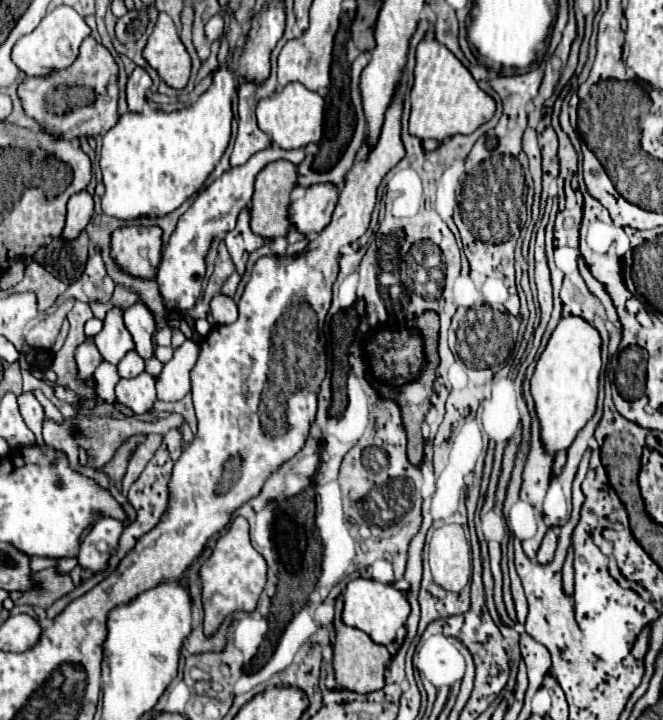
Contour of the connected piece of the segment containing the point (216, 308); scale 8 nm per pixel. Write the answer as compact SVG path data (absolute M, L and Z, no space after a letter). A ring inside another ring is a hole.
M219 293L211 299L209 305L211 305L211 317L217 325L227 325L237 319L237 303L233 301L233 297Z

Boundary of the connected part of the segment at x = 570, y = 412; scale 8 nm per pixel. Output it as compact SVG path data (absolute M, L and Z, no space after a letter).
M579 315L561 317L545 351L541 353L531 377L531 395L535 399L537 417L541 423L541 441L547 451L557 453L567 449L575 435L585 427L595 413L597 389L601 371L601 335Z

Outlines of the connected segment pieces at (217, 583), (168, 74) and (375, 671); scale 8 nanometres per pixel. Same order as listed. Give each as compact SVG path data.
M235 517L225 535L217 539L211 557L205 559L201 565L199 581L201 581L201 603L205 611L203 631L207 637L215 635L215 631L219 629L219 625L225 621L227 615L235 611L245 613L255 611L259 595L267 581L267 561L251 545L249 523L243 517Z
M159 13L153 33L143 47L143 57L169 87L185 89L191 75L191 57L169 15Z
M335 617L335 643L333 643L333 669L335 669L335 679L343 689L351 689L355 693L371 693L379 691L385 685L385 669L387 663L391 661L391 655L387 647L377 645L367 633L347 627L341 617Z

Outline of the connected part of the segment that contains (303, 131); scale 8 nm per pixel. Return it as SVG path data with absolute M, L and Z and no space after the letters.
M289 83L275 91L271 97L261 99L257 105L257 123L273 143L281 149L301 149L307 143L317 143L323 133L323 99L303 87L301 83Z

